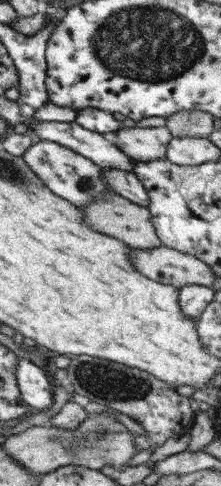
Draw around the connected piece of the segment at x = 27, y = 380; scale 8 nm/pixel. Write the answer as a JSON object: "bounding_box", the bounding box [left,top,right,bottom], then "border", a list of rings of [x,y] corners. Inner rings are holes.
{"bounding_box":[16,360,54,411],"border":[[[17,360],[16,378],[22,398],[32,411],[46,411],[54,404],[54,387],[45,370],[28,360]]]}

